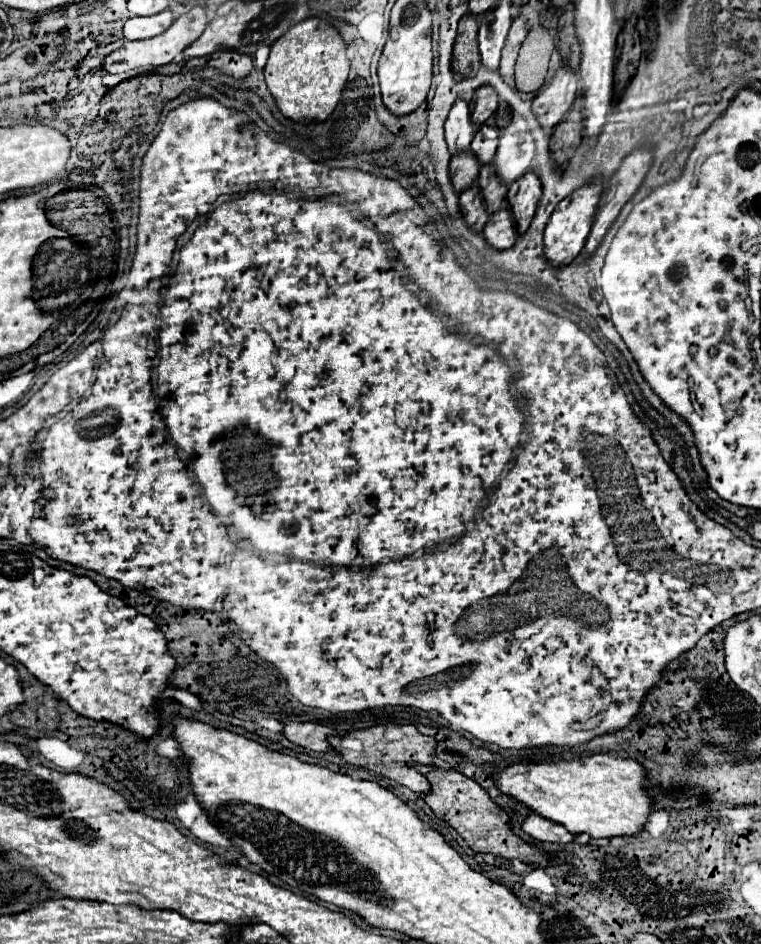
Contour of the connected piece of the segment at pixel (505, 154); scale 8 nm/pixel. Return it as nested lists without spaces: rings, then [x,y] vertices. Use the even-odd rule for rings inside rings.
[[[515,119],[501,131],[499,149],[495,155],[495,173],[503,183],[513,183],[529,171],[535,141],[523,119]]]

